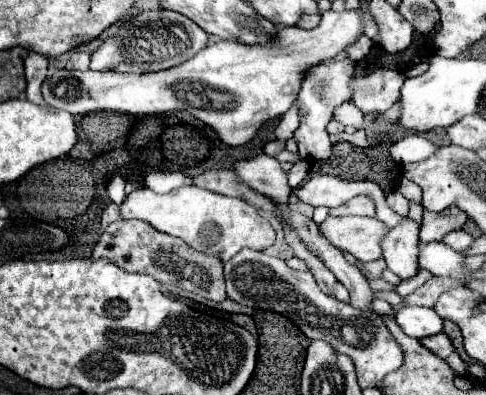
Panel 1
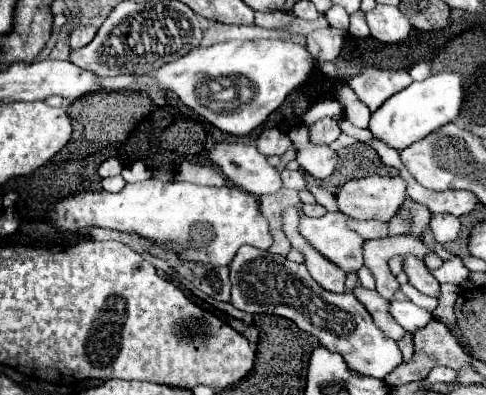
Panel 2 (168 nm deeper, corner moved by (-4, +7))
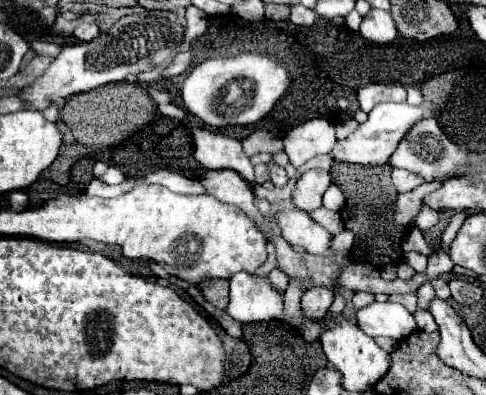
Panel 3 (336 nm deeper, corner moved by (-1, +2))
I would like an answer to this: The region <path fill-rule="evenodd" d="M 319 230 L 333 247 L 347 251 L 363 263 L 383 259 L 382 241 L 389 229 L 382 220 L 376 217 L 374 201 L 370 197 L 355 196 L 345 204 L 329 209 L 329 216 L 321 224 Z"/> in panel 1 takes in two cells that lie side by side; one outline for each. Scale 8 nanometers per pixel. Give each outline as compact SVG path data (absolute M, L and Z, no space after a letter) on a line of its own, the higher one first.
M364 195L355 196L341 206L329 209L329 215L335 217L341 216L362 216L371 217L375 215L374 201Z
M329 215L319 230L333 247L347 251L363 263L383 259L382 241L389 229L376 215L371 217Z

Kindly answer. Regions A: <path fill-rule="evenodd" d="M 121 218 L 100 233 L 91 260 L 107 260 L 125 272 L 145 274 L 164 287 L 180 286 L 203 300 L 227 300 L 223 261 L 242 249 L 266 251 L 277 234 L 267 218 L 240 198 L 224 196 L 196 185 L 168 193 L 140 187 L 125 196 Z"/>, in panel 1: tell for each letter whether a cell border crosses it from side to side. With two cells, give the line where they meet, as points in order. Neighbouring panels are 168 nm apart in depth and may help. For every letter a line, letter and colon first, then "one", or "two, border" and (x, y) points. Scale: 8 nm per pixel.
A: two, border (122, 219), (143, 219), (156, 229), (175, 235), (195, 249), (216, 255), (223, 260)

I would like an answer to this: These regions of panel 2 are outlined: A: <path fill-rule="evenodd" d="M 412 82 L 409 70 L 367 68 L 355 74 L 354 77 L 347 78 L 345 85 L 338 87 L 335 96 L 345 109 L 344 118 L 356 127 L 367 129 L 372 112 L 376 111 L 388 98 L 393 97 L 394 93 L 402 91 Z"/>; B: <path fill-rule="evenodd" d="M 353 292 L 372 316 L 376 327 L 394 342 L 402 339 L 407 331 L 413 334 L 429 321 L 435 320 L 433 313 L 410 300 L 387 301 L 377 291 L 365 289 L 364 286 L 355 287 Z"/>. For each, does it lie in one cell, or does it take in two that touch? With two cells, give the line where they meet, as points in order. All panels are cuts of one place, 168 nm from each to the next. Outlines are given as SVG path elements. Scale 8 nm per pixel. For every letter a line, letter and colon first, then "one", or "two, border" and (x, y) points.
A: two, border (345, 84), (353, 90), (371, 112)
B: two, border (390, 301), (388, 304), (389, 314), (406, 331)

